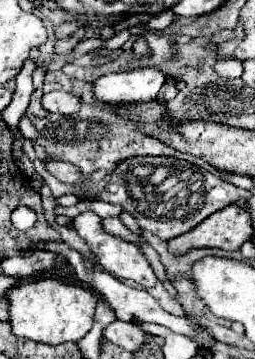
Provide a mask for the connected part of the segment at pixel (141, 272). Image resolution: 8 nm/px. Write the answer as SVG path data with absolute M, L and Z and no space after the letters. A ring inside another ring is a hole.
M84 211L84 213L80 213L78 217L74 217L74 219L72 219L72 227L74 227L74 229L78 231L78 235L90 245L90 249L92 249L92 253L94 253L98 265L100 265L104 271L112 273L116 279L134 281L134 283L138 283L138 285L142 285L142 287L146 287L146 289L150 289L150 287L156 285L158 279L156 279L156 275L154 275L150 263L146 261L144 253L142 253L136 245L132 245L132 243L126 243L126 241L122 241L120 237L108 235L108 233L102 229L102 219L100 219L94 211Z

